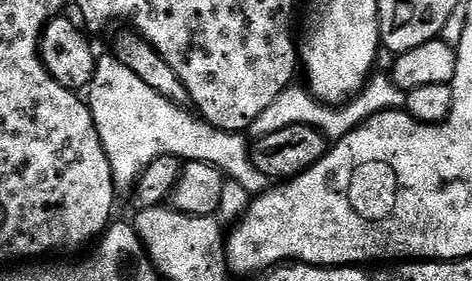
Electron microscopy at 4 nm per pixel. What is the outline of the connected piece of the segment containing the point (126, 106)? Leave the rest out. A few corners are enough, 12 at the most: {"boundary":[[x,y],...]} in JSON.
{"boundary":[[111,53],[87,102],[118,192],[155,157],[268,191],[244,134],[167,101]]}

